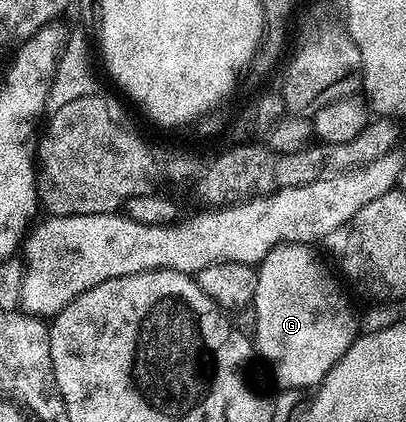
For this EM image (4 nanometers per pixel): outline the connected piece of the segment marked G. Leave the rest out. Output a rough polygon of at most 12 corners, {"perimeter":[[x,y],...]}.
{"perimeter":[[308,244],[257,265],[252,340],[279,389],[313,389],[360,316]]}

